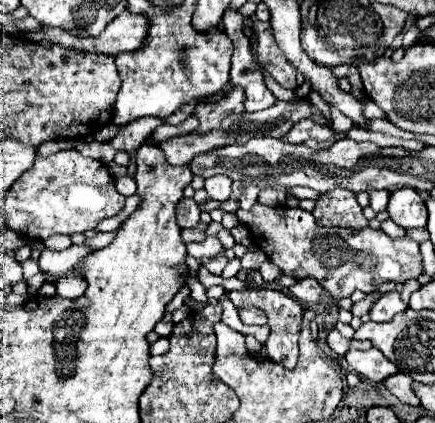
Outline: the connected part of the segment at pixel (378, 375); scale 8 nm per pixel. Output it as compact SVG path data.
M371 347L369 351L357 351L351 349L349 353L345 353L345 361L349 363L349 367L353 371L357 371L359 375L371 379L371 381L385 381L385 377L391 377L393 373L397 373L397 367L393 363L389 363L389 359L383 357L383 353L375 347Z

